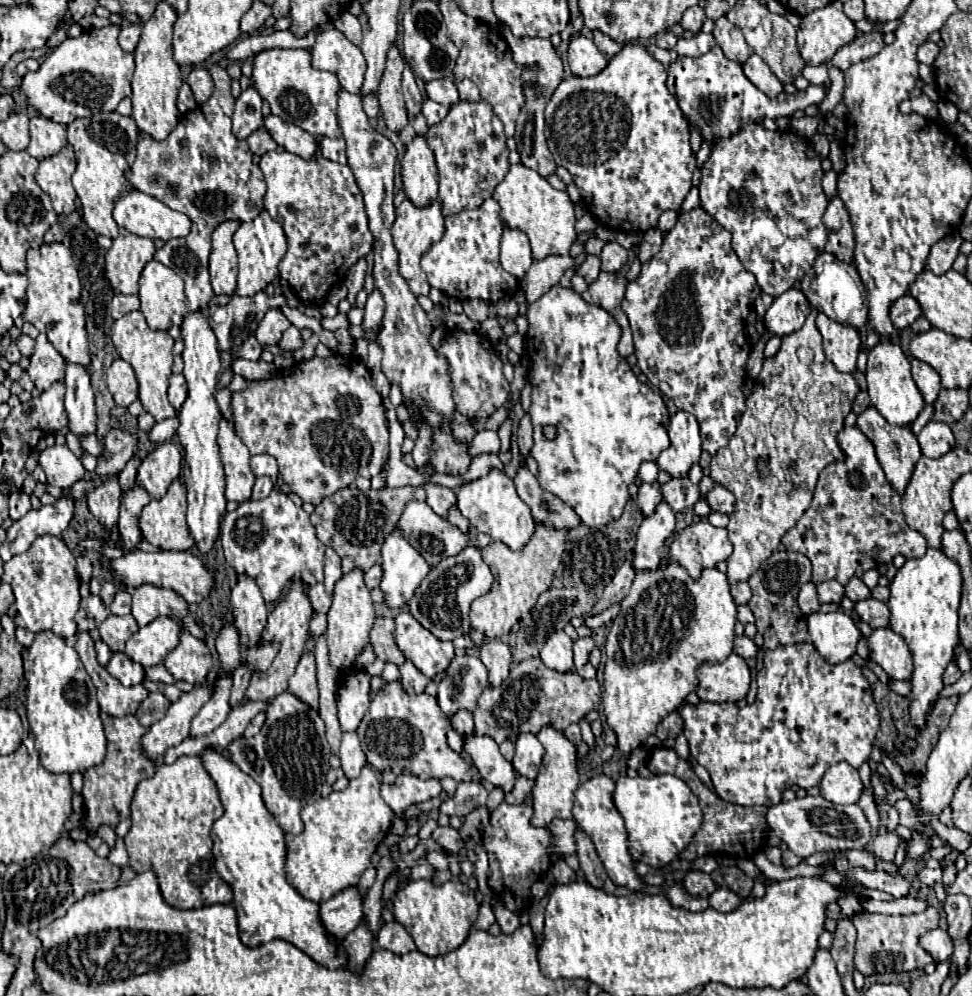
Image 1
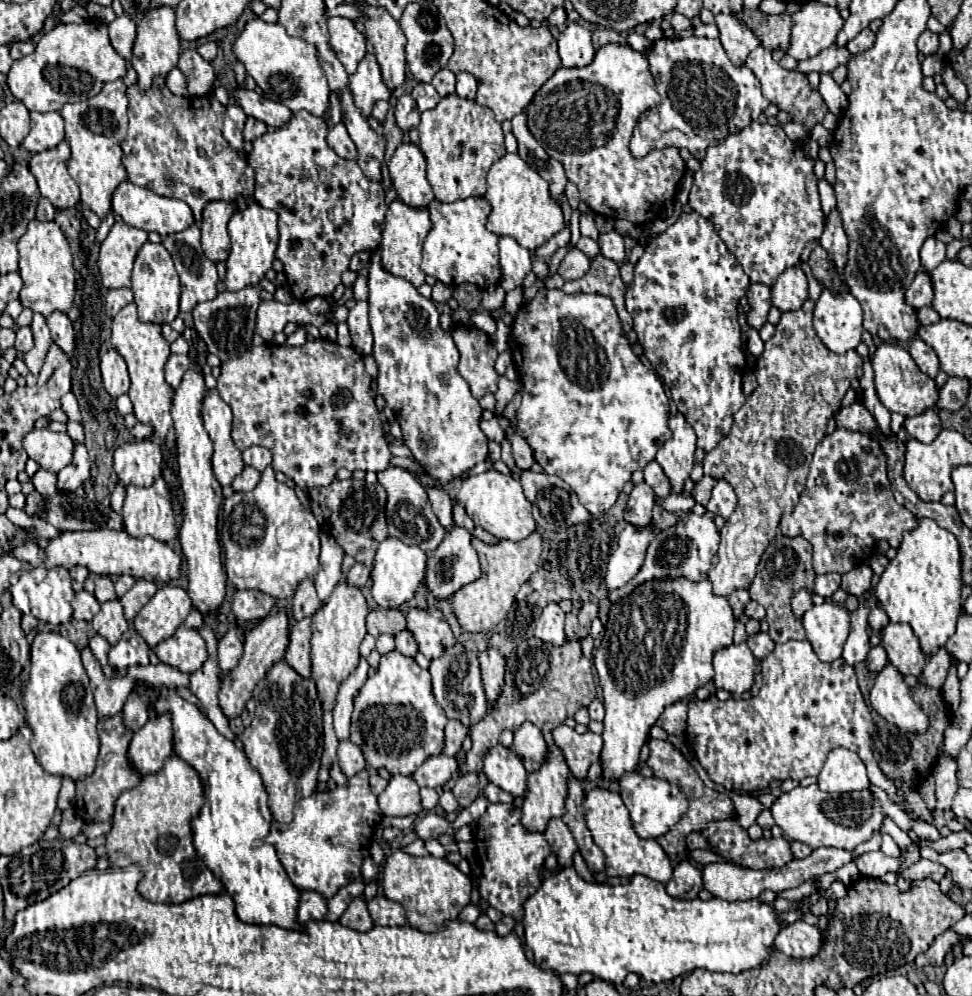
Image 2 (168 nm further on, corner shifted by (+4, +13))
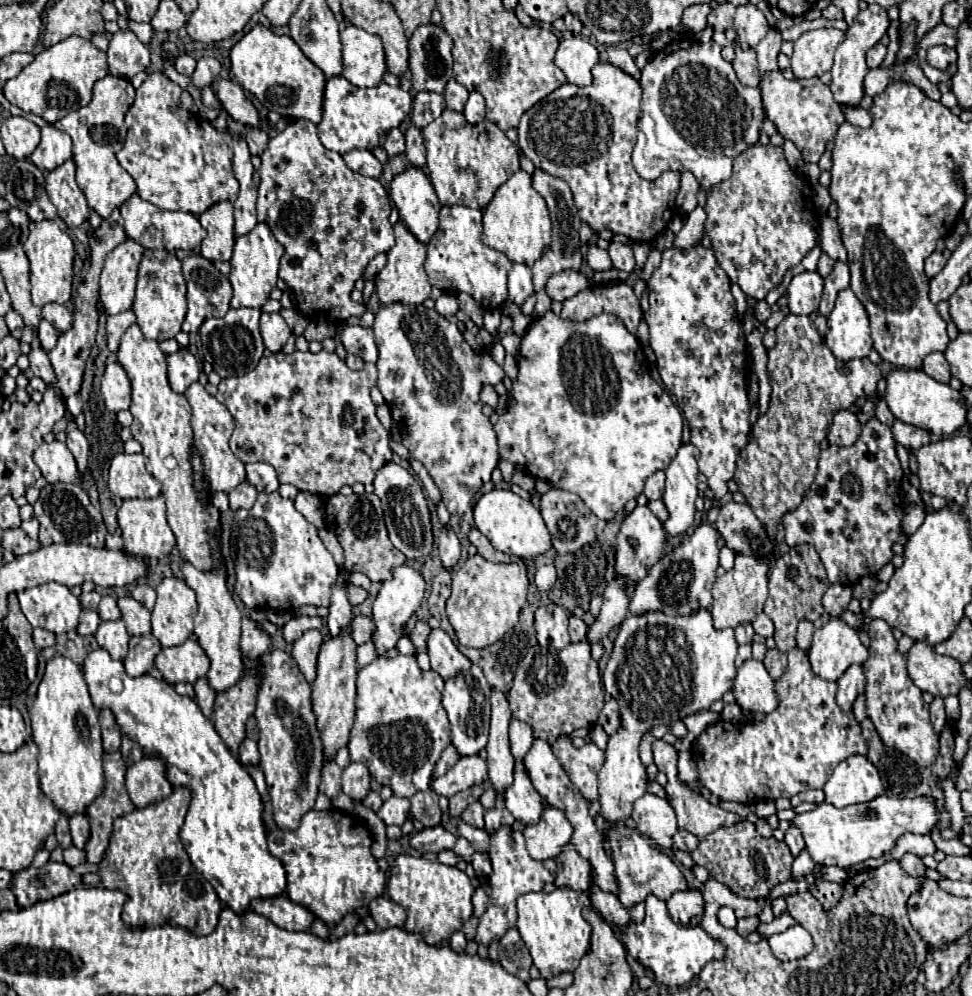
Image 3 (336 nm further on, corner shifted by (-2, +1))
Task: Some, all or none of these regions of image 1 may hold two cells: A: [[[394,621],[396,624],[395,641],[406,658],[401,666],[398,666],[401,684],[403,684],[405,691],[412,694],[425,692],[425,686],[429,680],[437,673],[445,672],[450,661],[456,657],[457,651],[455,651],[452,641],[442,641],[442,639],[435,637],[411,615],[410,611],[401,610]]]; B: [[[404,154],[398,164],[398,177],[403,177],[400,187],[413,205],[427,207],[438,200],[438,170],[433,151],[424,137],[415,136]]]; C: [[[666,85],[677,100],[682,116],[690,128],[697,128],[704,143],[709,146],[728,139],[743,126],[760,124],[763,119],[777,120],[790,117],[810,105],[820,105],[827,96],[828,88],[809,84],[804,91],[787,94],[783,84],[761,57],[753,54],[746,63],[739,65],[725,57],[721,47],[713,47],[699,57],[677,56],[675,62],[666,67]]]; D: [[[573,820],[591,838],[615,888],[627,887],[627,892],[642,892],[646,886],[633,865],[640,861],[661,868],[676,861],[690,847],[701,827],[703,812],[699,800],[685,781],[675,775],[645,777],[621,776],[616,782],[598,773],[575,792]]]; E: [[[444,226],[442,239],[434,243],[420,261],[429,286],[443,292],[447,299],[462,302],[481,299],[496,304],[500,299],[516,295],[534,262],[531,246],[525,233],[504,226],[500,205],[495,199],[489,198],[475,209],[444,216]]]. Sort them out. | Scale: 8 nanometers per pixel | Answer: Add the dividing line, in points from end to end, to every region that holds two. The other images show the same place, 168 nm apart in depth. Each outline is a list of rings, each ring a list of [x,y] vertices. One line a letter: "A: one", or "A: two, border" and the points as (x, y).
A: two, border (406, 658), (418, 668), (429, 679)
B: one
C: two, border (742, 66), (742, 72), (768, 96), (774, 97), (782, 92)
D: two, border (615, 782), (612, 798), (614, 805), (622, 816), (627, 833), (629, 852), (635, 861)
E: two, border (504, 226), (499, 243), (500, 264), (521, 285)

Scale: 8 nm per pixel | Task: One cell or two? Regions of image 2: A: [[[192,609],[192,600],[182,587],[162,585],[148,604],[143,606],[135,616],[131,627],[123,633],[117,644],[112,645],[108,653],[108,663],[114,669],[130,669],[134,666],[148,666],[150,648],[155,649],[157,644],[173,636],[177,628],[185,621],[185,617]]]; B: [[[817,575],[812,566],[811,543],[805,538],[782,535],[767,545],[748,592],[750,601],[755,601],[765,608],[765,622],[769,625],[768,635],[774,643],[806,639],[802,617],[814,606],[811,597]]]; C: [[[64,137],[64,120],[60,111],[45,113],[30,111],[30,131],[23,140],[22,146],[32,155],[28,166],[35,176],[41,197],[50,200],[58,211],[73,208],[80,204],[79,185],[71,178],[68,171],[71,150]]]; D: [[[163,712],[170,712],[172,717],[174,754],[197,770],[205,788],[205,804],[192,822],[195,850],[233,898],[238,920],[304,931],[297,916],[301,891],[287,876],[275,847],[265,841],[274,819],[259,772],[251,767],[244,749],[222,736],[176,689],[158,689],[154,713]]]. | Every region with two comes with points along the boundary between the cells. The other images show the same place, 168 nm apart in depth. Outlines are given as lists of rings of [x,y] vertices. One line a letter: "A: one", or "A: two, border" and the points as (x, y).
A: two, border (131, 625), (132, 629), (150, 647)
B: two, border (811, 591), (806, 587), (800, 587), (790, 597), (792, 613), (801, 619)
C: two, border (63, 140), (53, 147), (31, 154)
D: one

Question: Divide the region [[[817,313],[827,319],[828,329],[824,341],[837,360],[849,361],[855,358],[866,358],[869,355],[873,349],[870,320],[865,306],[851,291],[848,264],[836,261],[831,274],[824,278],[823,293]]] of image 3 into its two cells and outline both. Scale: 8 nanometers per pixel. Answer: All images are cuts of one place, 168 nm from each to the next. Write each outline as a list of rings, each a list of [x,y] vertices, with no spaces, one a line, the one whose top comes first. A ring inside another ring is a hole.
[[[836,261],[831,274],[824,278],[823,293],[817,313],[825,318],[829,317],[829,315],[831,315],[832,308],[834,308],[834,304],[839,292],[842,292],[844,288],[849,287],[849,265],[844,264],[842,261]]]
[[[850,287],[839,292],[826,319],[828,329],[824,341],[837,360],[849,361],[869,355],[873,349],[869,316]]]

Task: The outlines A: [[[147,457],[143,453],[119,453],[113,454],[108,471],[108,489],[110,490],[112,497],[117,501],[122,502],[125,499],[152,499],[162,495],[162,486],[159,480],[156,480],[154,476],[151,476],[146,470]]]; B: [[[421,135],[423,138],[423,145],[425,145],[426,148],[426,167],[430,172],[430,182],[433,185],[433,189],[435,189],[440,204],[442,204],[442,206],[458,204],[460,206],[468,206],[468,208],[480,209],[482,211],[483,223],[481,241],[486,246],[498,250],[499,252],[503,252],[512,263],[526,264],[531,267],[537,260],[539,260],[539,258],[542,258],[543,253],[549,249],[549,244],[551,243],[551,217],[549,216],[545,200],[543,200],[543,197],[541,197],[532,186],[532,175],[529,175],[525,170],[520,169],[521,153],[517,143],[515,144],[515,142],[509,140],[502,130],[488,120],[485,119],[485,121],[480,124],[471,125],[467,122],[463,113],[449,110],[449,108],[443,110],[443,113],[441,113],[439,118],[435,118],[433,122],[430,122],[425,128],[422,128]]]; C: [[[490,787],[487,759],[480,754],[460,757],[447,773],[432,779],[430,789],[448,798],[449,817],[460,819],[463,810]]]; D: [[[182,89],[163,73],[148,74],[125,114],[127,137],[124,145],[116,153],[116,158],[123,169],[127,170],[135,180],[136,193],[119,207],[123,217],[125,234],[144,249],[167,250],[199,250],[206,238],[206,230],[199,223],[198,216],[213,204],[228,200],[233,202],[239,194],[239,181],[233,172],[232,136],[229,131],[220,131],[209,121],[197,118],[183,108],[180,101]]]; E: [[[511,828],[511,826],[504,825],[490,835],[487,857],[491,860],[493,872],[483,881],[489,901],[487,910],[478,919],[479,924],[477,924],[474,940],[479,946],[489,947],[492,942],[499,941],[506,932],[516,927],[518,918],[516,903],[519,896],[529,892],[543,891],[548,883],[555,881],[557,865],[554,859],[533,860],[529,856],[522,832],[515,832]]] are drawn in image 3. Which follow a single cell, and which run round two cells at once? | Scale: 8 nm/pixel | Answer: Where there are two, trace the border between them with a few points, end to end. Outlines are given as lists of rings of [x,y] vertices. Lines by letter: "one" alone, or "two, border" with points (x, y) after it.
A: one
B: two, border (519, 168), (494, 192), (492, 198), (481, 210)
C: two, border (487, 778), (483, 783), (457, 791), (448, 798)
D: two, border (135, 193), (162, 209), (189, 211), (197, 217)
E: one

